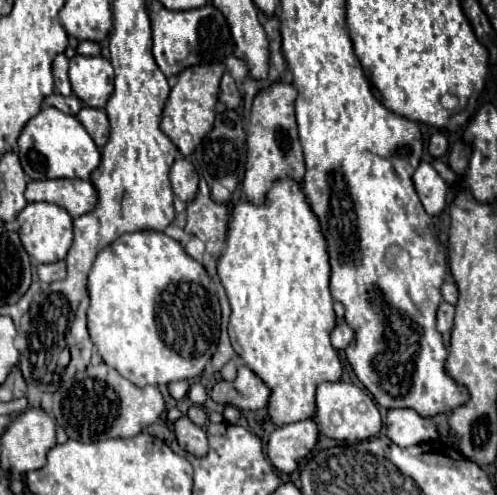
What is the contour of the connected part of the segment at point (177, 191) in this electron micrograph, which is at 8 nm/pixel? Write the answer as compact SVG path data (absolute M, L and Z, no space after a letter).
M178 159L172 165L170 181L172 181L174 195L180 201L188 203L188 201L192 201L196 197L196 193L198 193L198 173L196 173L194 165L188 159Z

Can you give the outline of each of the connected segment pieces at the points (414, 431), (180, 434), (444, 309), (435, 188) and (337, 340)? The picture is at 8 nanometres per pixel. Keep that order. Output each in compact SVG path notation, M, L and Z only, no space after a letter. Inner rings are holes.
M390 409L386 427L388 439L398 447L420 445L438 437L438 429L432 419L424 419L412 409Z
M180 417L176 423L176 439L180 443L182 449L186 449L188 453L196 455L196 457L204 457L208 453L208 439L206 439L206 431L198 425L194 425L188 417Z
M442 301L438 307L438 331L448 333L452 325L454 325L454 305Z
M420 163L420 167L414 173L414 187L428 215L440 215L444 211L448 187L430 163Z
M346 323L336 325L336 329L332 331L332 345L334 345L336 349L346 349L352 341L354 341L352 329L350 329Z

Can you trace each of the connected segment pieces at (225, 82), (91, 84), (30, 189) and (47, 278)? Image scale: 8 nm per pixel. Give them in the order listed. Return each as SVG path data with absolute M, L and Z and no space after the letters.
M226 71L224 77L222 77L222 83L220 83L220 101L228 107L228 109L236 109L240 105L240 91L238 91L238 85L236 81L232 79L232 75Z
M74 55L70 59L70 83L74 95L88 107L104 109L114 87L114 69L104 57Z
M46 179L32 181L26 187L26 201L46 201L68 211L72 219L92 211L98 193L90 181L82 179Z
M56 261L56 263L48 263L48 265L38 265L38 279L42 283L52 283L52 281L60 281L66 275L66 263L64 261Z

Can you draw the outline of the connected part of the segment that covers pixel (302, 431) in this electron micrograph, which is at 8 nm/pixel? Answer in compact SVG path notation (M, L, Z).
M304 419L276 427L266 445L266 455L282 473L292 473L298 463L314 449L318 441L318 425L314 419Z

